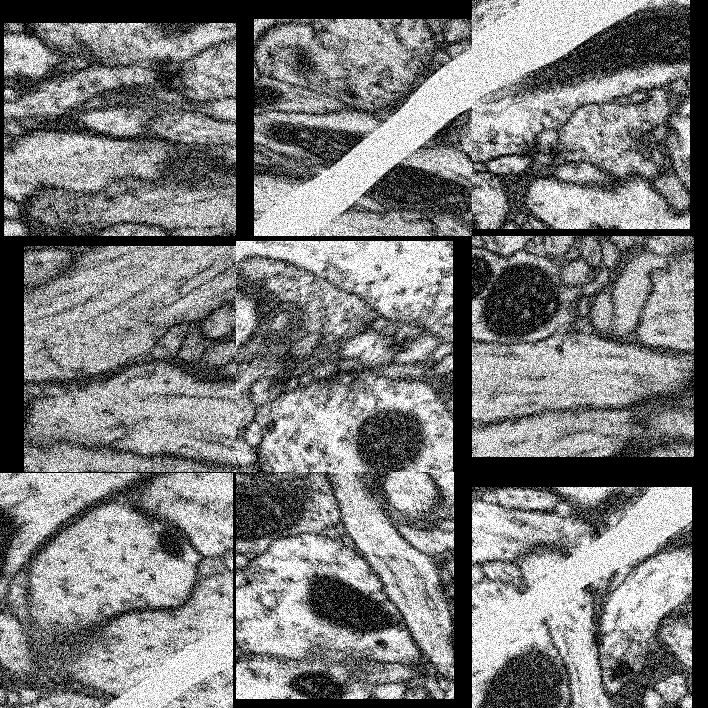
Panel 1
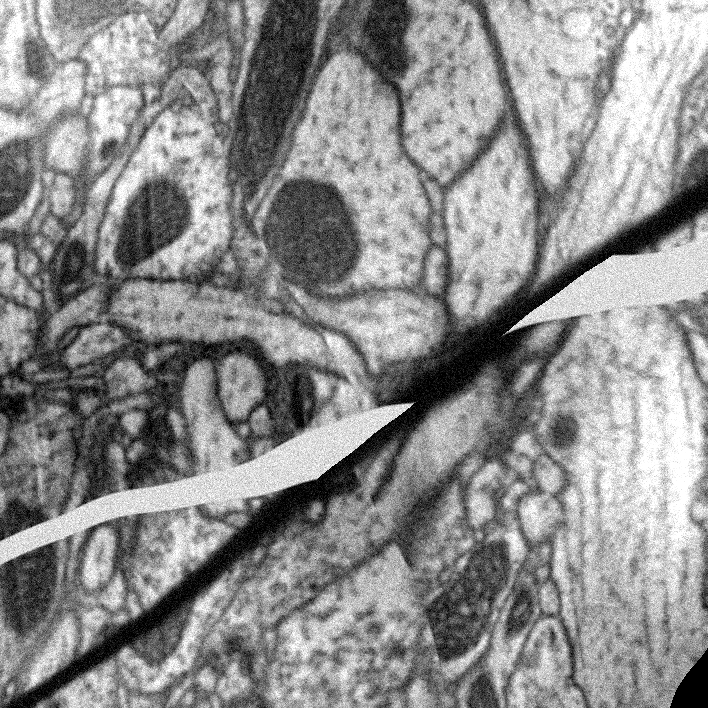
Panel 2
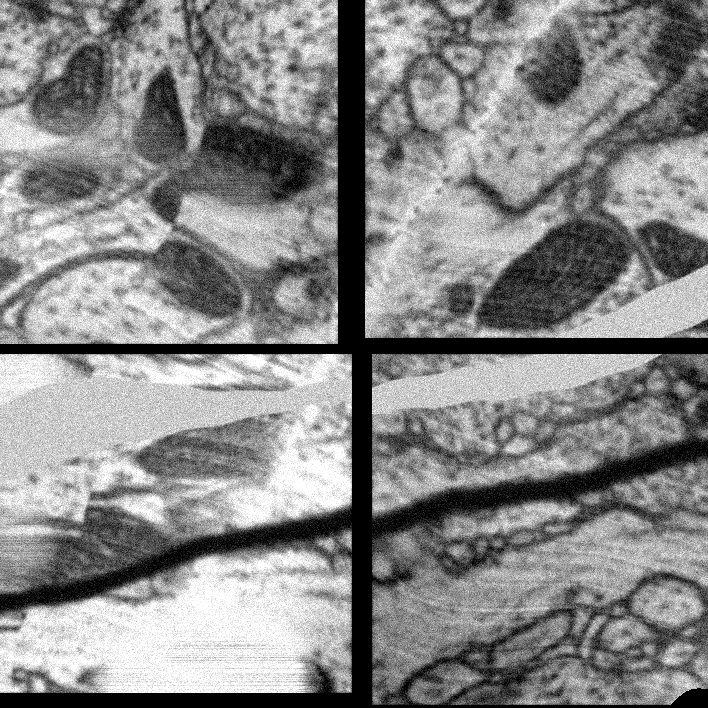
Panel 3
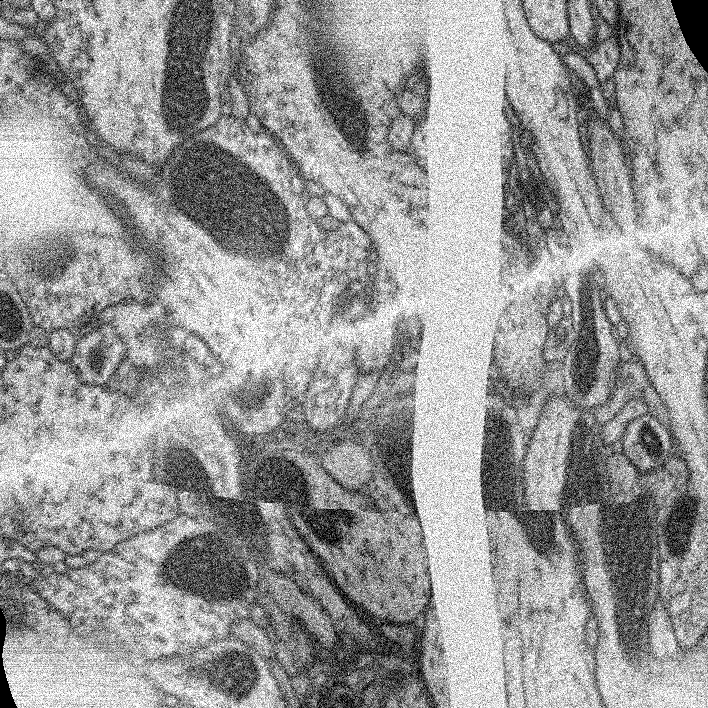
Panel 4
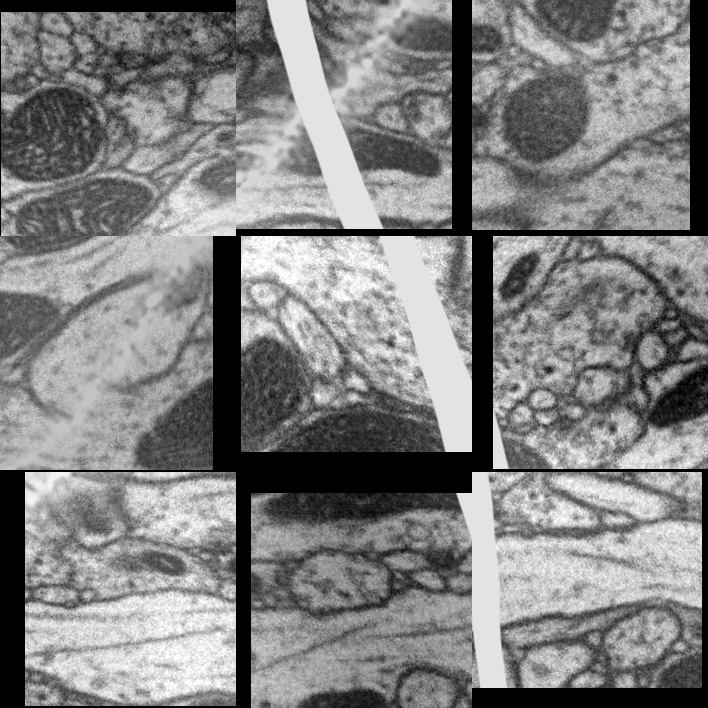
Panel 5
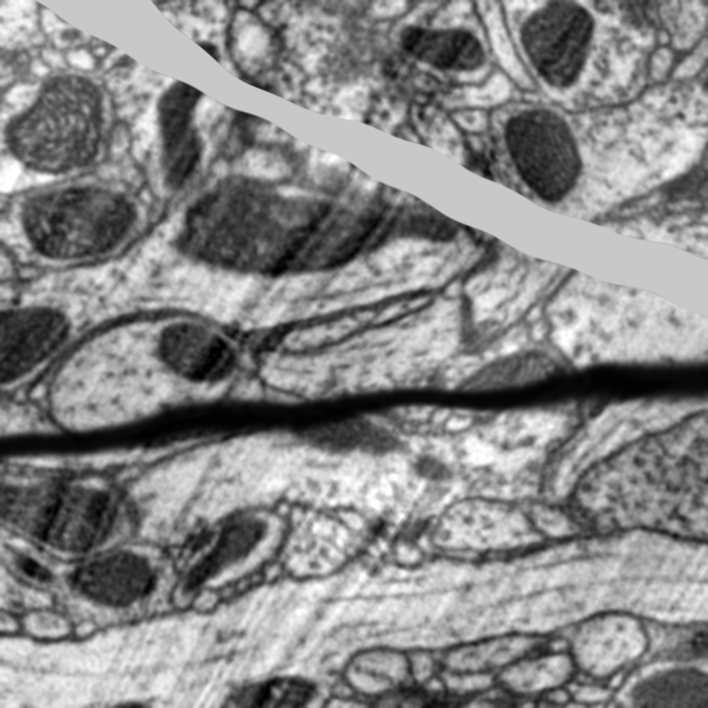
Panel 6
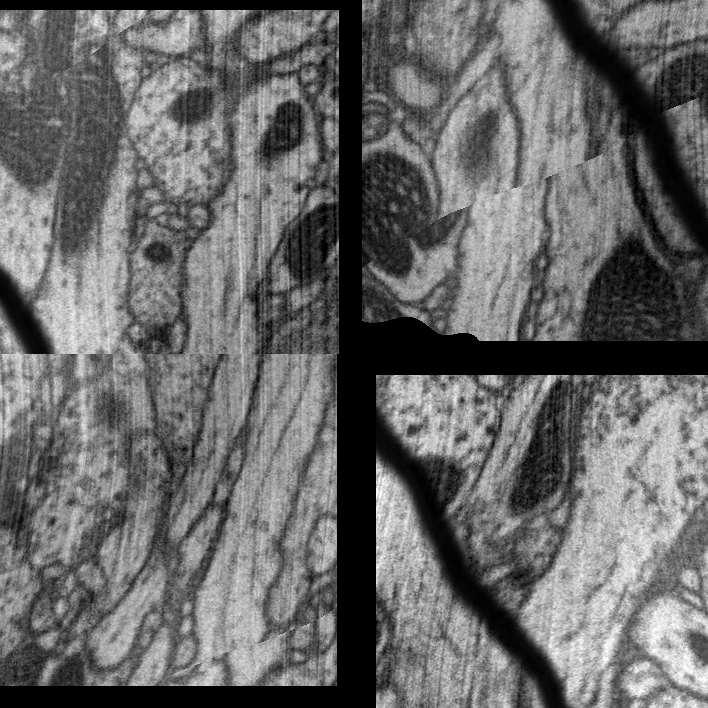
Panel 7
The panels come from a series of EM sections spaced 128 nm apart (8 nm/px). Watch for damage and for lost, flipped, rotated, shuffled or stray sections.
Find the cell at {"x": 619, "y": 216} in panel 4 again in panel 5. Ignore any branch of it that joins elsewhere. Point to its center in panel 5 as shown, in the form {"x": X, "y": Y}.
{"x": 546, "y": 631}

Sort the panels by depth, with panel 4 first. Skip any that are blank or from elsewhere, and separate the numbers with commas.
4, 3, 6, 5, 7, 1, 2

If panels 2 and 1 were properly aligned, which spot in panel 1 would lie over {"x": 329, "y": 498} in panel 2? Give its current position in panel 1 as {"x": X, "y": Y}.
{"x": 253, "y": 325}

